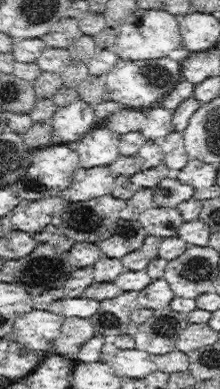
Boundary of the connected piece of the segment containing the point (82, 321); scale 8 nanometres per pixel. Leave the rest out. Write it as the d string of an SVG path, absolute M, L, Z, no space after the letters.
M71 316L63 321L63 331L60 334L54 346L57 354L75 360L80 346L94 336L94 325L90 318Z

